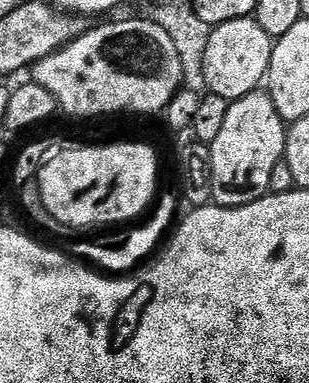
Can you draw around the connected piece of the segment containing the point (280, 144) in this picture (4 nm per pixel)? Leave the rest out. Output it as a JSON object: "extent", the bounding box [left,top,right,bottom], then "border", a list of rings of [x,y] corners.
{"extent":[209,90,287,208],"border":[[[256,90],[240,100],[230,101],[221,134],[217,134],[209,146],[211,198],[218,207],[240,208],[268,195],[273,166],[283,160],[287,129],[281,114],[277,114],[277,106],[273,106],[273,98],[265,90]]]}

